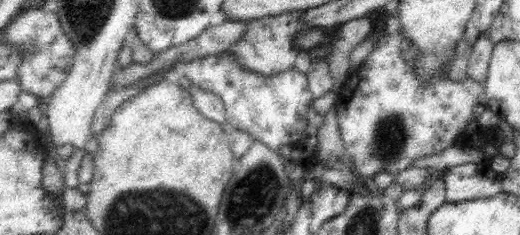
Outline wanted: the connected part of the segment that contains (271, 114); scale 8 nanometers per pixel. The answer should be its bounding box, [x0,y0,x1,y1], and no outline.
[184,52,325,171]

